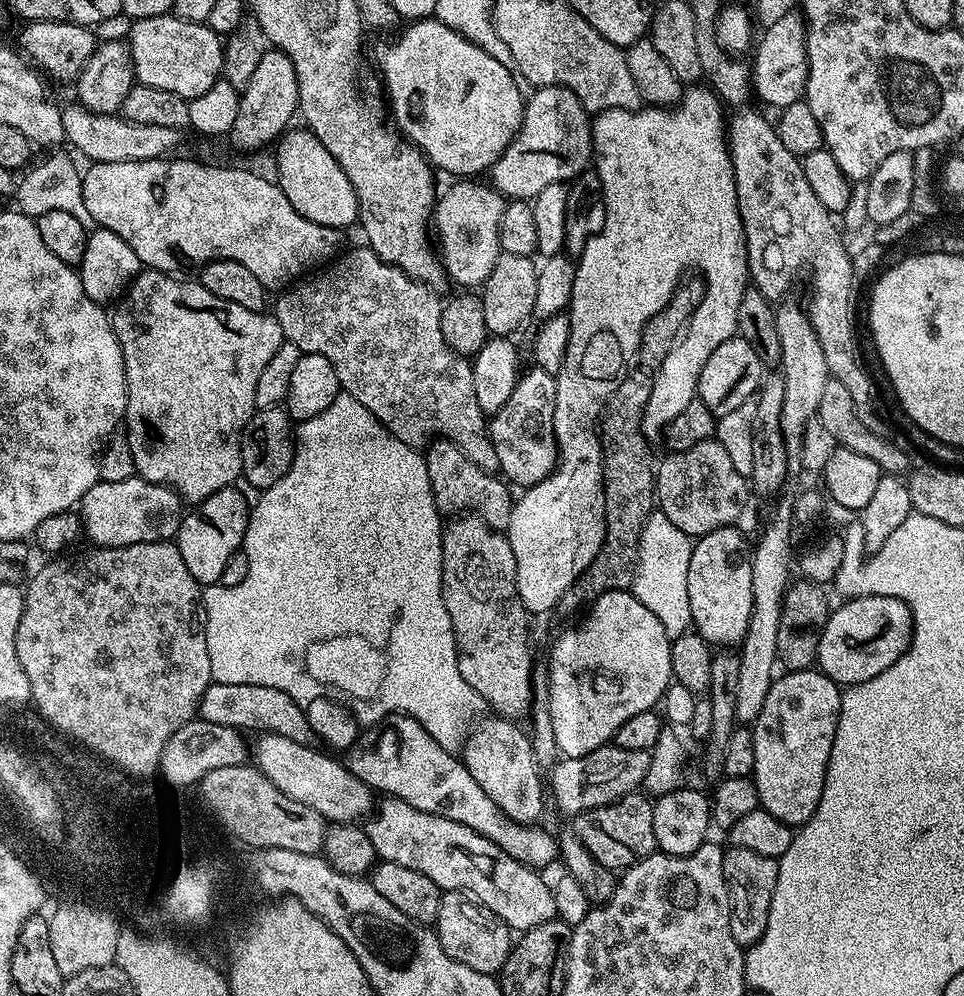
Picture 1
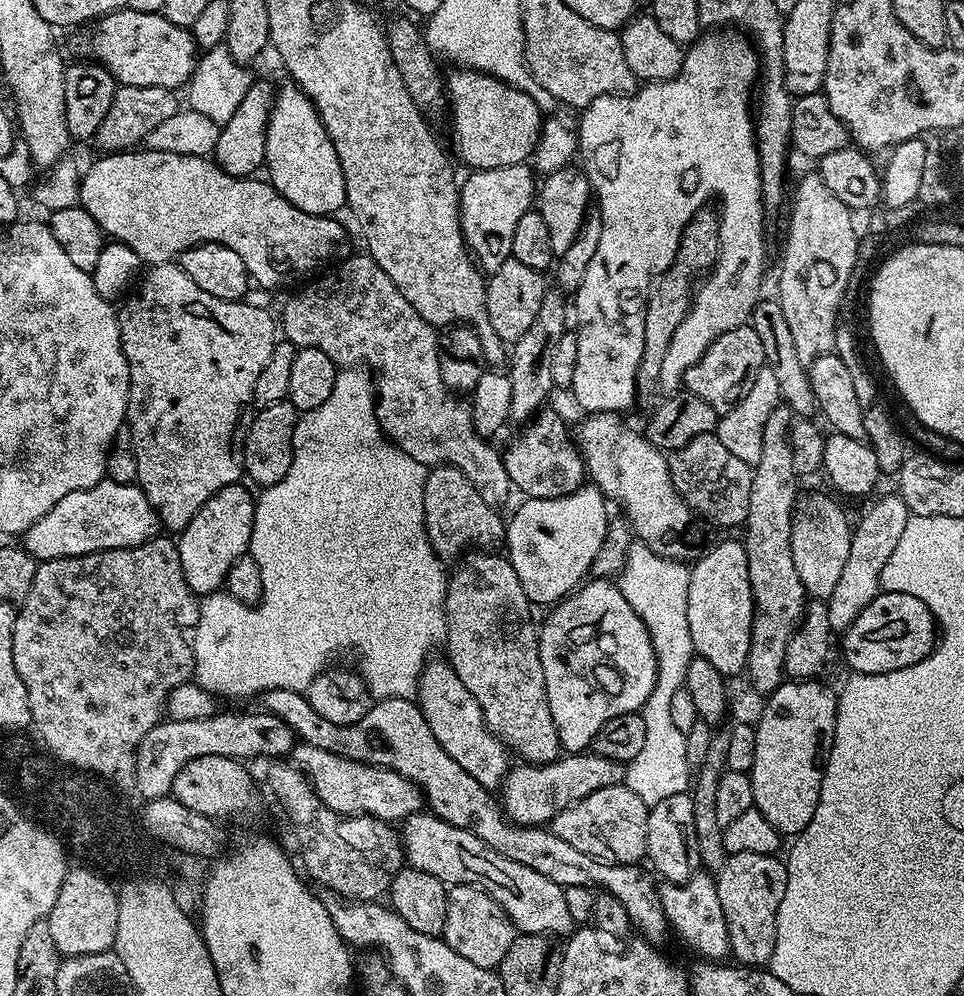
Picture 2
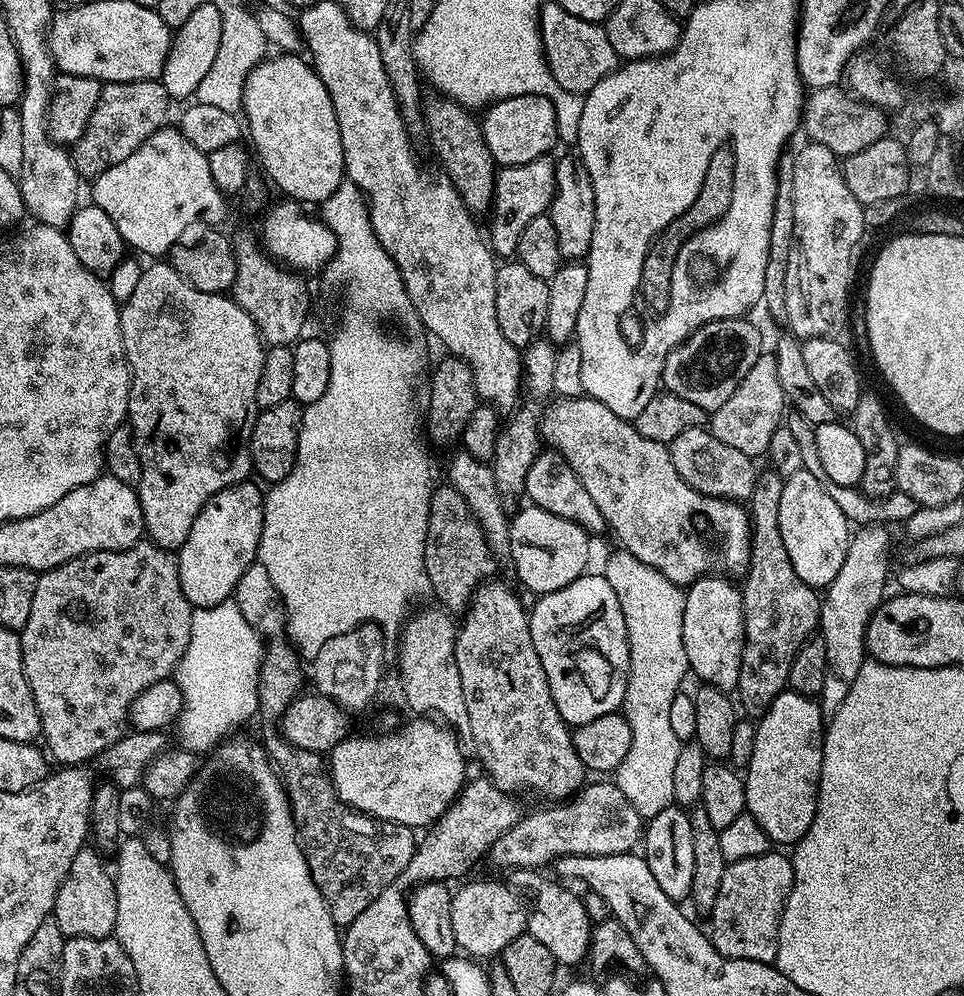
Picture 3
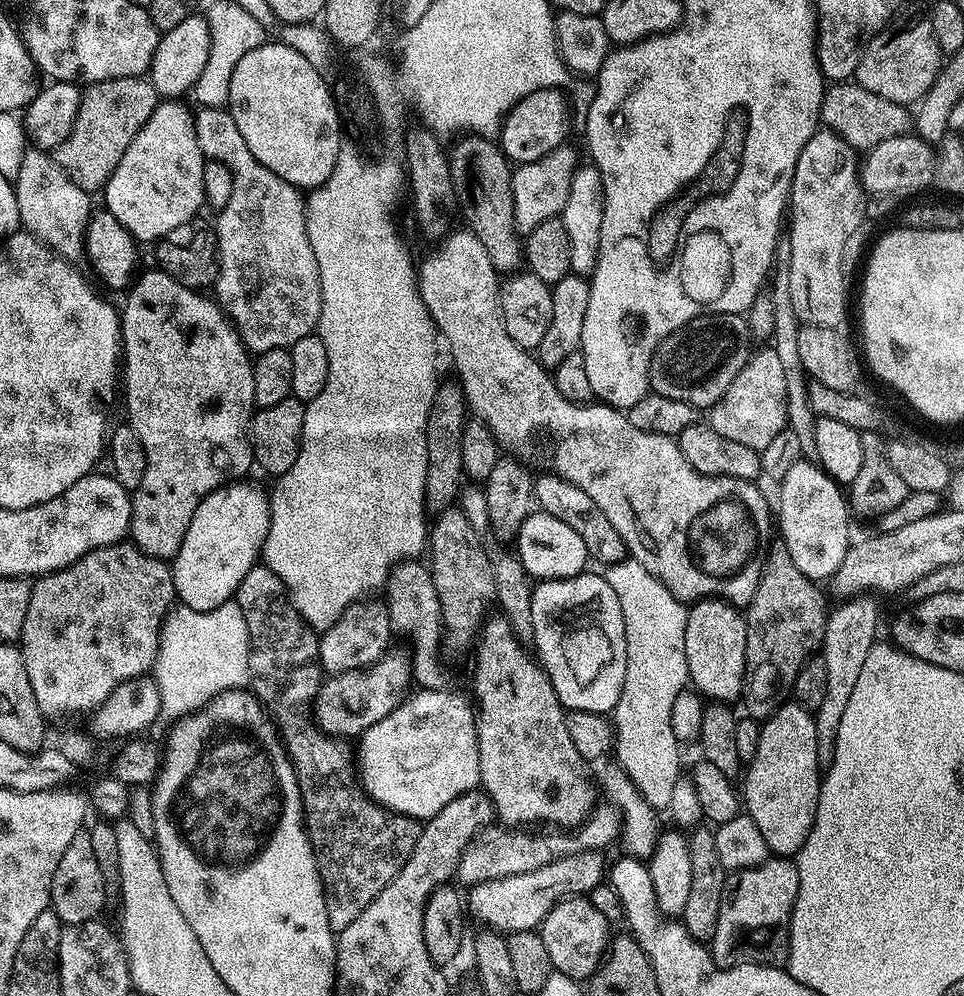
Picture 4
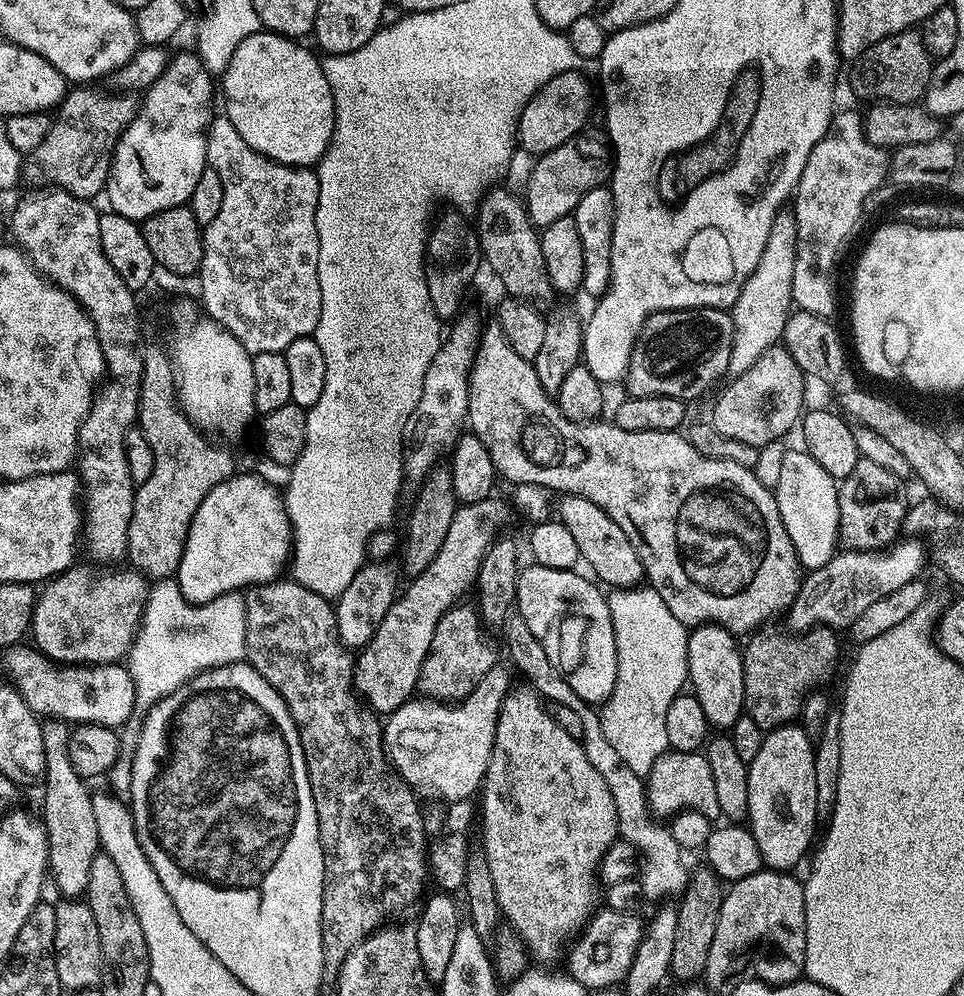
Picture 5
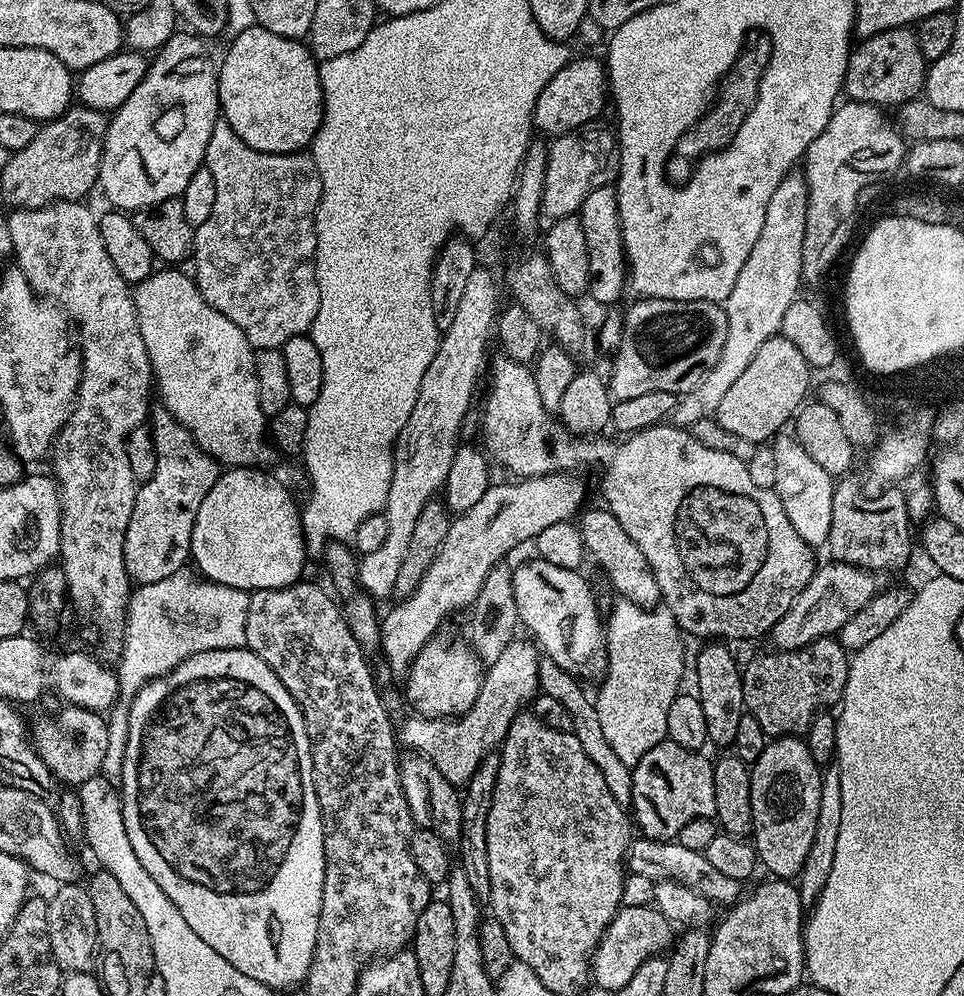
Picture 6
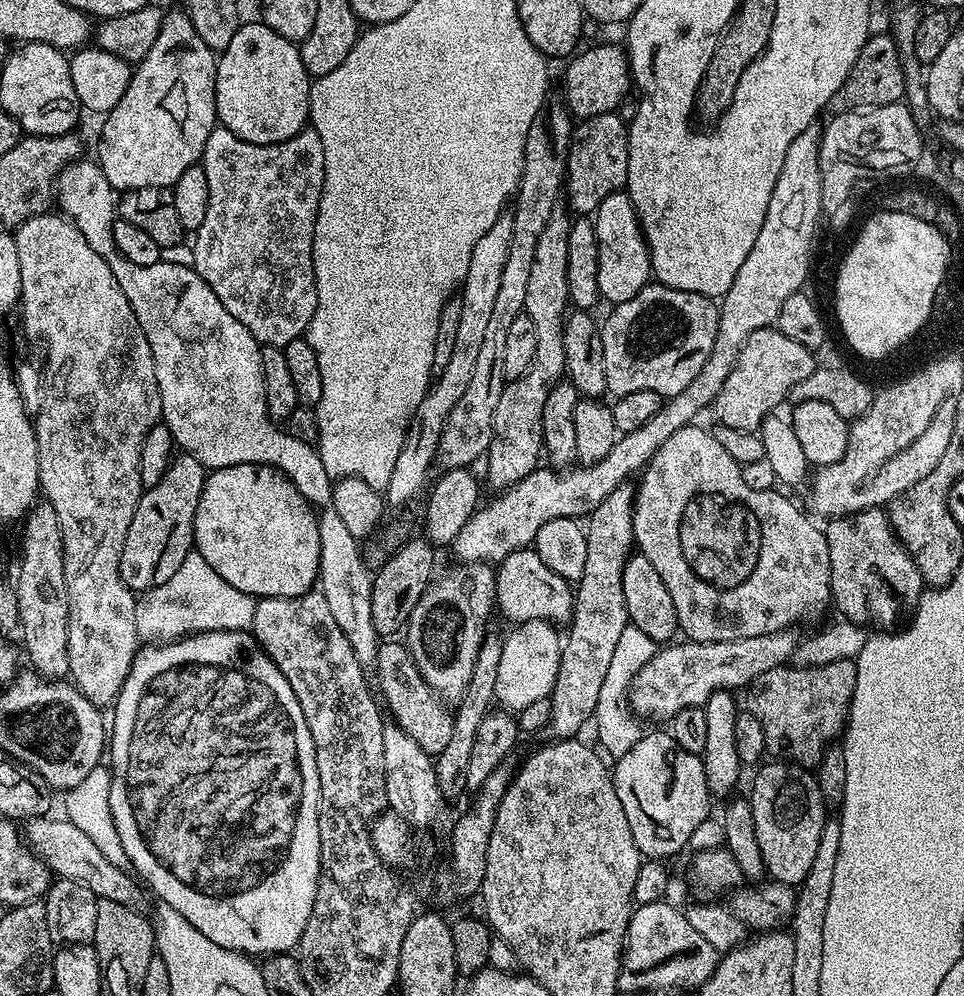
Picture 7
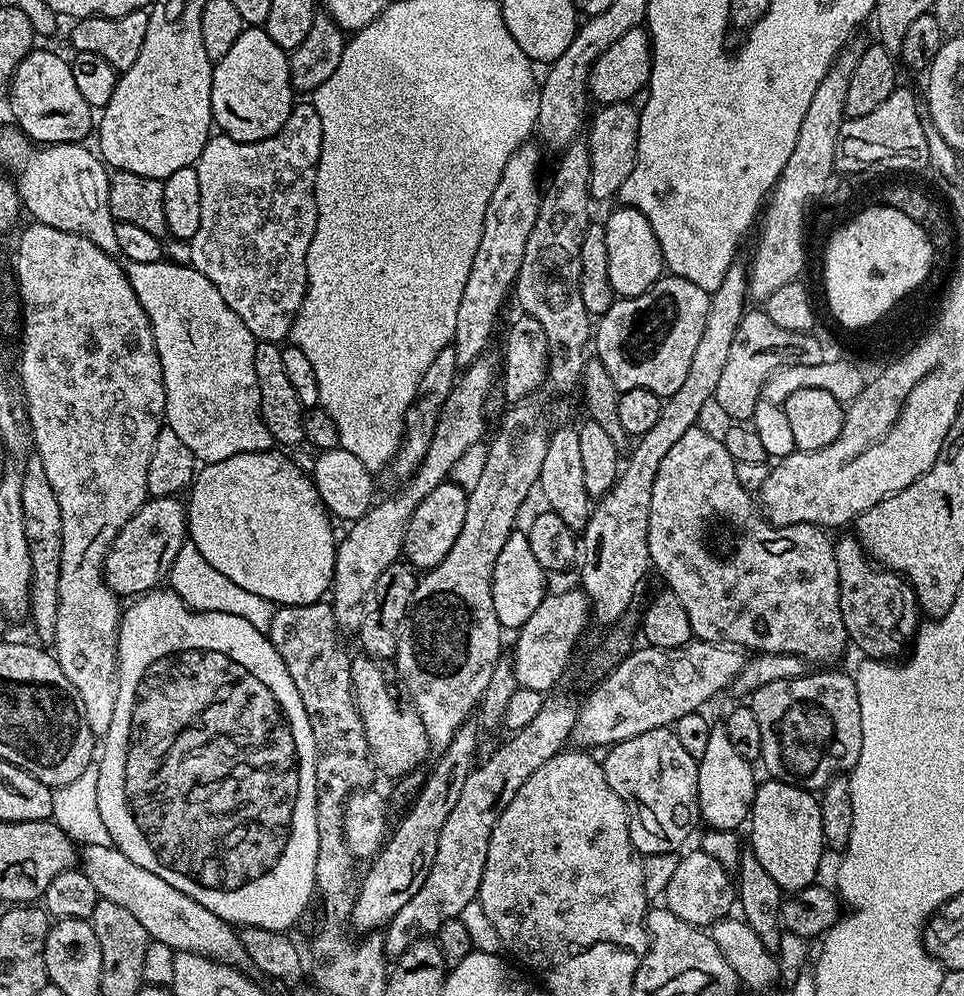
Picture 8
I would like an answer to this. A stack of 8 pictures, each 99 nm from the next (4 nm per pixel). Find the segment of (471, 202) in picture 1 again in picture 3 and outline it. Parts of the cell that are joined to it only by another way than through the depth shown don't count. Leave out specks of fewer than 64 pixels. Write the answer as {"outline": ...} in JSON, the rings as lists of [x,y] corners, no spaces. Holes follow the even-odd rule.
{"outline":[[[539,156],[534,162],[525,164],[509,164],[497,171],[496,193],[490,209],[492,221],[488,228],[486,224],[486,236],[497,257],[508,258],[515,253],[522,230],[526,230],[526,225],[534,218],[545,215],[551,209],[555,193],[556,165],[548,156]]]}

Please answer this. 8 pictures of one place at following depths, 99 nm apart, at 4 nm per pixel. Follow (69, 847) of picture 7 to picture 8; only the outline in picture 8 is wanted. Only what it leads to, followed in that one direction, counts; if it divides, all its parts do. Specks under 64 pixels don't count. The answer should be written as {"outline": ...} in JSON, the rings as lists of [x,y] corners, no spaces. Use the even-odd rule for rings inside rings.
{"outline":[[[88,842],[82,848],[82,870],[90,882],[94,882],[97,897],[115,902],[125,910],[130,910],[138,922],[142,922],[146,934],[158,942],[166,942],[177,953],[197,952],[200,956],[208,956],[219,964],[244,966],[249,963],[246,950],[242,946],[237,929],[216,914],[210,914],[194,898],[182,894],[182,890],[174,890],[170,882],[162,882],[158,874],[150,874],[150,870],[142,870],[135,862],[130,862],[126,854],[122,854],[115,846]]]}

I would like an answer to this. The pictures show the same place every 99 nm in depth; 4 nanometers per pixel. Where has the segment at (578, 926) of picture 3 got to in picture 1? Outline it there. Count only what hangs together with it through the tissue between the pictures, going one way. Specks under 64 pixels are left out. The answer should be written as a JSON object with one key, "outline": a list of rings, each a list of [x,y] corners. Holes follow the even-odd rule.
{"outline":[[[395,798],[381,800],[384,801],[375,805],[366,820],[368,837],[380,860],[410,866],[410,870],[426,874],[444,892],[471,894],[517,933],[557,919],[552,884],[544,881],[537,869],[510,858],[494,842],[470,830],[470,826],[462,826],[462,822],[414,810],[414,806]]]}

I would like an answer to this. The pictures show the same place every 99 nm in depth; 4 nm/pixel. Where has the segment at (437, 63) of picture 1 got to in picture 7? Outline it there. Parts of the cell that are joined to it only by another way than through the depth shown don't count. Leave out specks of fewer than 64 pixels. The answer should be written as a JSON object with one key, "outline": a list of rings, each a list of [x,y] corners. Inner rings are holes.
{"outline":[[[593,43],[584,53],[573,55],[567,61],[568,69],[564,72],[564,97],[573,117],[589,120],[591,116],[616,112],[619,104],[628,96],[628,88],[633,87],[632,70],[628,66],[628,54],[616,44]],[[593,47],[593,48],[592,48]],[[581,55],[581,56],[580,56]]]}

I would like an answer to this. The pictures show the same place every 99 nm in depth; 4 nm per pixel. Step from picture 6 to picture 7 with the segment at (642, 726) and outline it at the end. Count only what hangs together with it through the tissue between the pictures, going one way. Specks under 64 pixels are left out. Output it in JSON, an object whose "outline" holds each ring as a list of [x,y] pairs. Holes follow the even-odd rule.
{"outline":[[[629,627],[622,630],[618,637],[618,646],[614,646],[614,658],[610,658],[610,666],[606,678],[602,681],[602,690],[598,690],[598,706],[594,717],[596,724],[596,736],[600,739],[599,747],[612,758],[618,758],[626,754],[630,747],[640,741],[642,729],[641,721],[634,715],[629,701],[629,688],[632,686],[632,679],[644,666],[651,656],[658,651],[656,641],[646,638],[642,630]]]}

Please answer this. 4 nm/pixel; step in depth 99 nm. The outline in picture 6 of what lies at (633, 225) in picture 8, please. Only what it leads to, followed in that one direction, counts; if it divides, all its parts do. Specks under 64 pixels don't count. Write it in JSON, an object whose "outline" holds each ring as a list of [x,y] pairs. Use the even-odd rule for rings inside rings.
{"outline":[[[612,184],[593,190],[582,202],[578,213],[582,230],[586,233],[586,254],[590,254],[590,282],[587,295],[593,296],[600,304],[612,304],[629,283],[628,257],[624,254],[624,239],[618,214],[618,198]]]}

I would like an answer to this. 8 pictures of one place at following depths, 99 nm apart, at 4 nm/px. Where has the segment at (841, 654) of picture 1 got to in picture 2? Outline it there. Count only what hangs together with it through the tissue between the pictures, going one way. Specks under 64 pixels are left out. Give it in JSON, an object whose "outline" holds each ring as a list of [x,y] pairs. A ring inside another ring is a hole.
{"outline":[[[881,591],[862,610],[850,627],[844,629],[838,648],[844,651],[844,660],[853,673],[886,674],[914,666],[930,655],[936,647],[938,625],[932,612],[914,594]]]}

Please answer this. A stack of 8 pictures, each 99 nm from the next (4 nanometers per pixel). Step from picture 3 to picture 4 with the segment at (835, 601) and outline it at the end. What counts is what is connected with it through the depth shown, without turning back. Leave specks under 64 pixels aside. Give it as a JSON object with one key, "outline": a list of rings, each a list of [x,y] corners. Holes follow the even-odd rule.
{"outline":[[[862,595],[856,599],[845,599],[837,603],[828,613],[824,627],[822,659],[826,662],[826,699],[815,712],[816,729],[818,730],[817,753],[821,769],[826,770],[833,764],[834,742],[838,738],[838,726],[842,723],[842,714],[850,703],[850,693],[854,690],[866,654],[870,654],[873,644],[877,643],[876,619],[880,612],[876,609],[875,599],[871,595]]]}

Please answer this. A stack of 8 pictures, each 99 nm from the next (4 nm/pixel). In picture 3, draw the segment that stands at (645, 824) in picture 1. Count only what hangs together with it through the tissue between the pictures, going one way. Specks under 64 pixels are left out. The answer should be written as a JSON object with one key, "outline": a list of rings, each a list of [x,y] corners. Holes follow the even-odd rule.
{"outline":[[[614,782],[608,784],[585,783],[575,796],[553,803],[548,808],[540,808],[537,812],[521,815],[520,821],[510,830],[499,836],[490,849],[490,857],[500,868],[515,870],[518,868],[543,869],[543,864],[551,865],[560,856],[605,856],[606,854],[622,854],[633,851],[642,840],[642,819],[638,810],[626,798],[622,790]]]}

